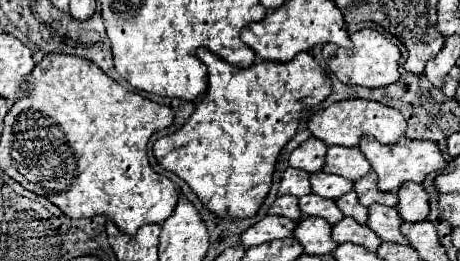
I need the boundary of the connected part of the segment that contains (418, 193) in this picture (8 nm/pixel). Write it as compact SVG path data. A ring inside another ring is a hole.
M407 181L405 185L399 187L397 195L399 195L397 213L403 221L417 223L417 221L427 219L427 215L429 215L429 197L427 197L427 193L423 191L421 185Z

